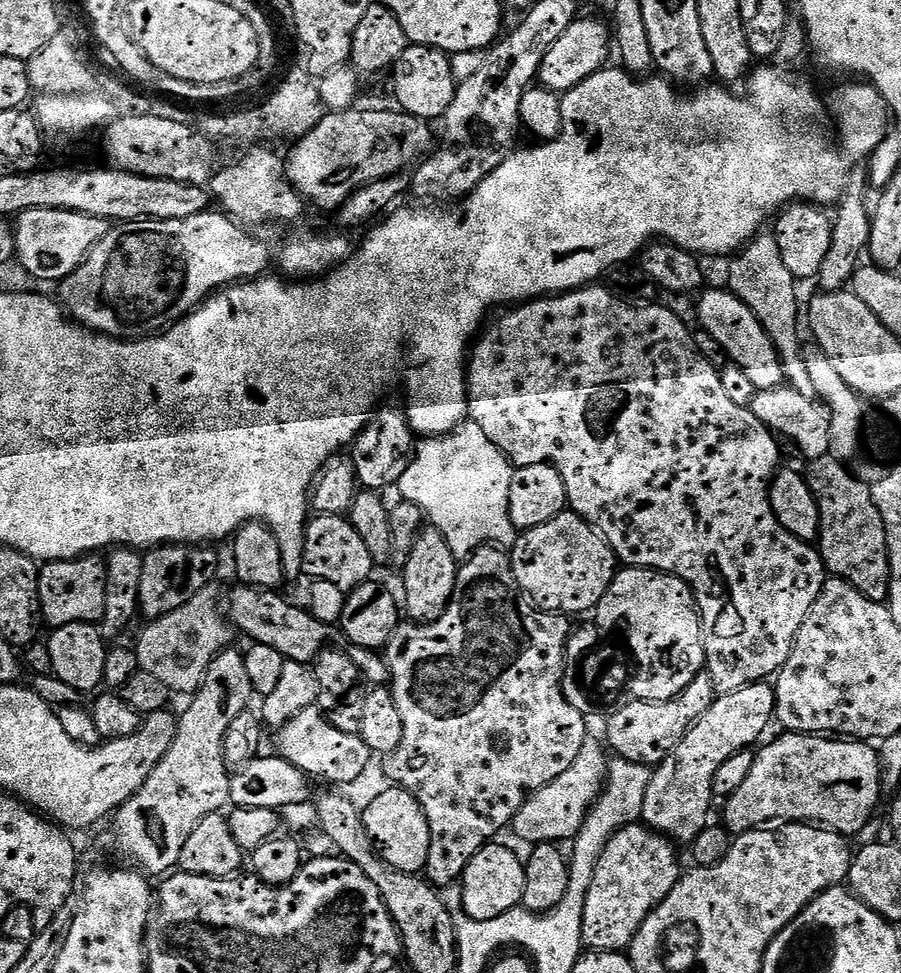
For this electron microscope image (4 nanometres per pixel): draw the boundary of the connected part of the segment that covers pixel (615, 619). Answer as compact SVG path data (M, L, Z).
M643 566L621 567L606 594L602 594L595 606L594 623L601 630L621 628L628 639L628 648L636 659L637 668L630 680L632 700L666 702L682 694L682 690L686 690L686 686L690 686L690 682L694 682L694 678L705 671L704 625L700 623L700 612L696 609L696 595L692 593L692 587L682 582L682 578L671 576L669 572L658 572L655 568Z

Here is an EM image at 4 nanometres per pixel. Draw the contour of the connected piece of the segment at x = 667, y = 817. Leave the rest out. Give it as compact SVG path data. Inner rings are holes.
M768 682L751 684L742 690L717 695L710 710L706 710L706 714L702 714L702 718L698 718L698 722L694 722L694 726L690 726L690 730L681 738L678 746L674 746L674 750L670 750L667 758L661 764L655 765L650 778L650 786L646 786L646 798L642 802L643 823L647 824L652 831L659 832L661 836L673 842L681 842L680 840L691 842L694 838L698 838L698 834L702 834L702 830L710 823L708 811L711 810L712 803L714 803L712 795L714 774L718 774L722 762L734 758L734 754L749 751L753 747L752 743L771 724L774 724L775 714L776 689Z

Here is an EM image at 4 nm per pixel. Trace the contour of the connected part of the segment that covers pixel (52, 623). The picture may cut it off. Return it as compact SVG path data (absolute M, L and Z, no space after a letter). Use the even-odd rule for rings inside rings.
M96 554L77 560L49 560L40 568L40 615L49 629L71 624L96 624L104 619L106 566Z

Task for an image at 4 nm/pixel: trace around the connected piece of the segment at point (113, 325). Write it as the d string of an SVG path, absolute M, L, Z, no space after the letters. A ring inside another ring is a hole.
M223 210L199 212L173 220L125 220L109 227L90 254L65 280L59 281L58 300L77 324L97 334L135 340L159 334L184 319L213 292L230 284L255 278L268 264L268 244L251 236L249 229Z

